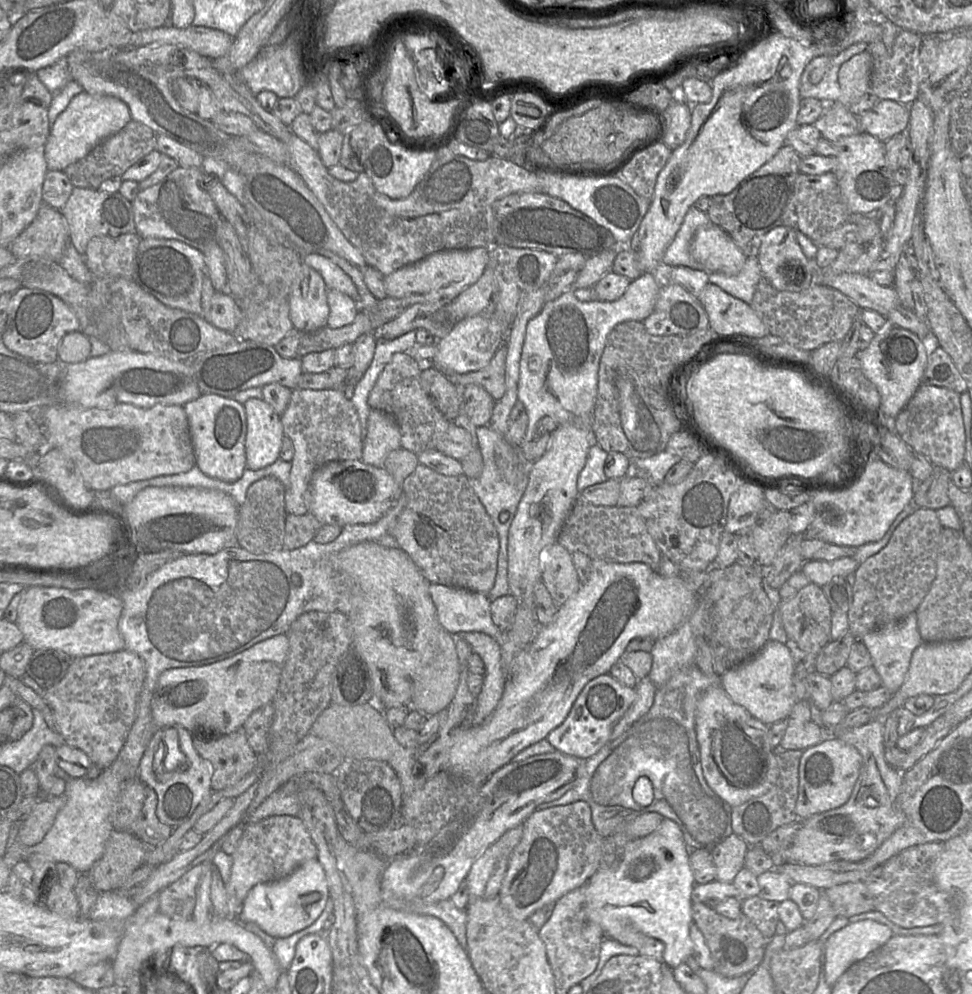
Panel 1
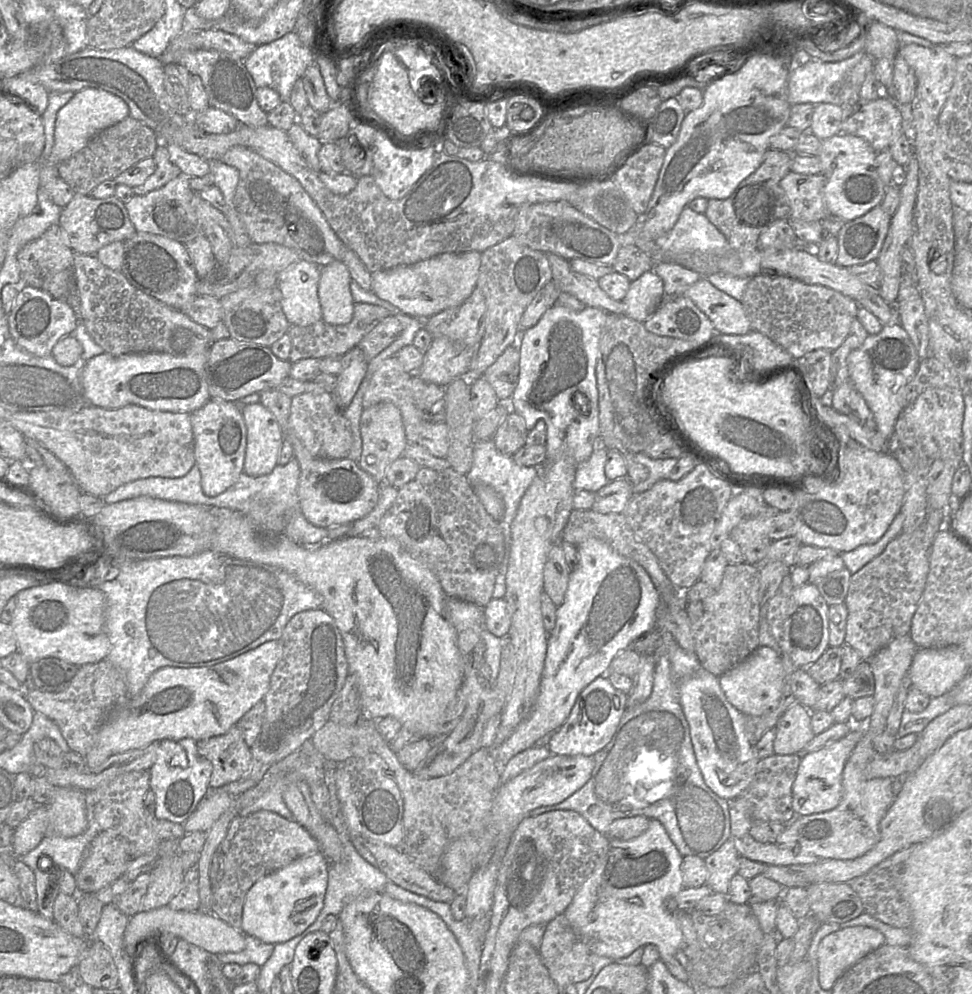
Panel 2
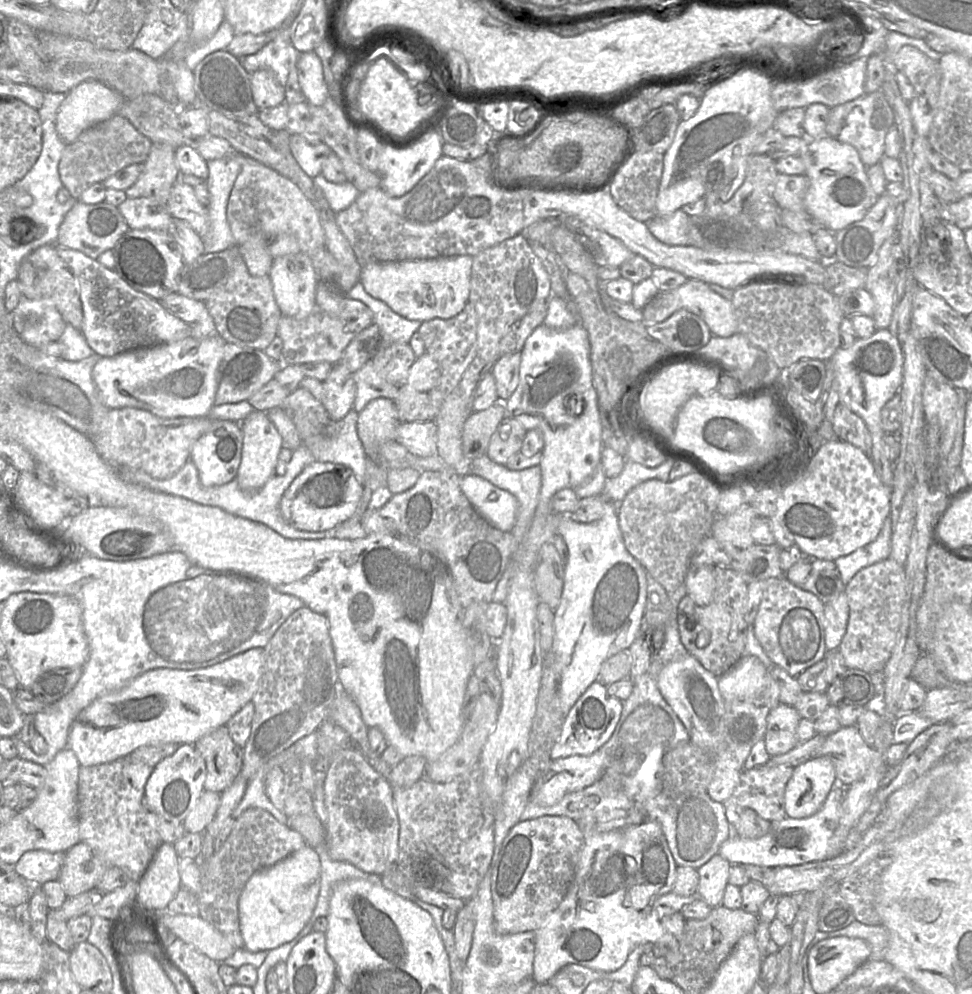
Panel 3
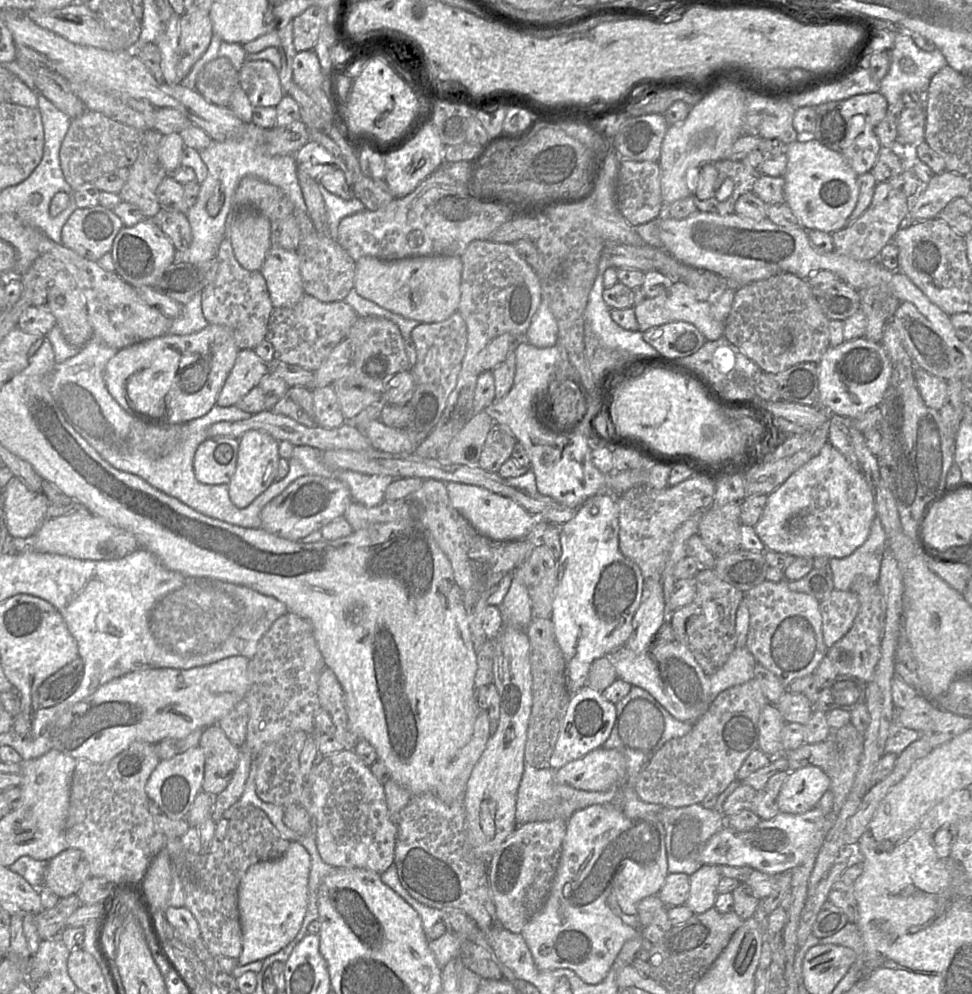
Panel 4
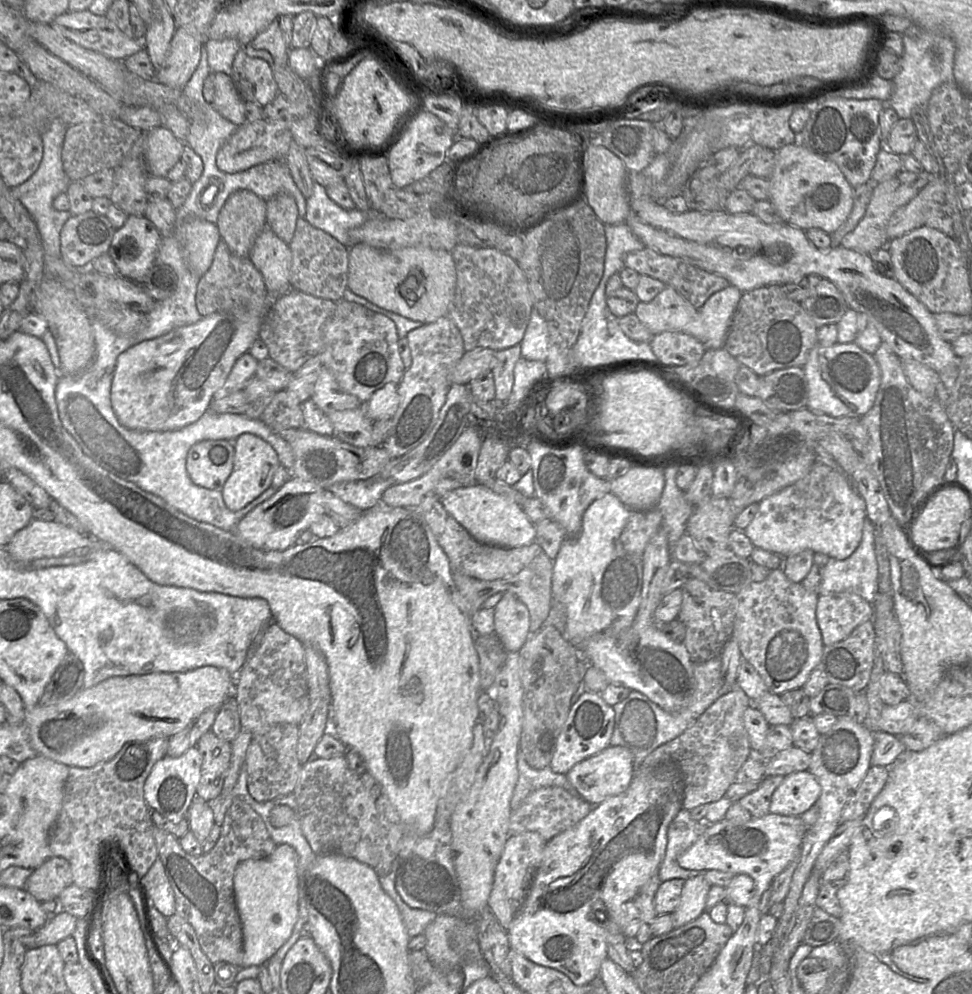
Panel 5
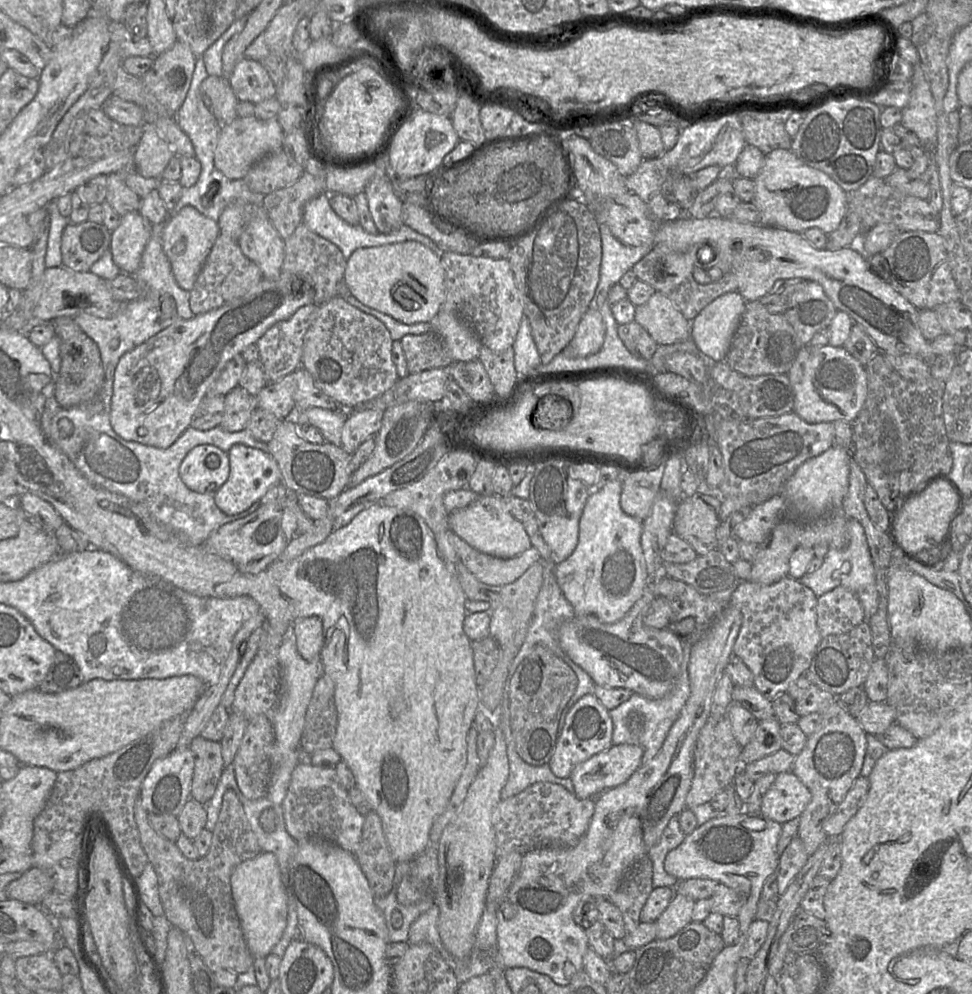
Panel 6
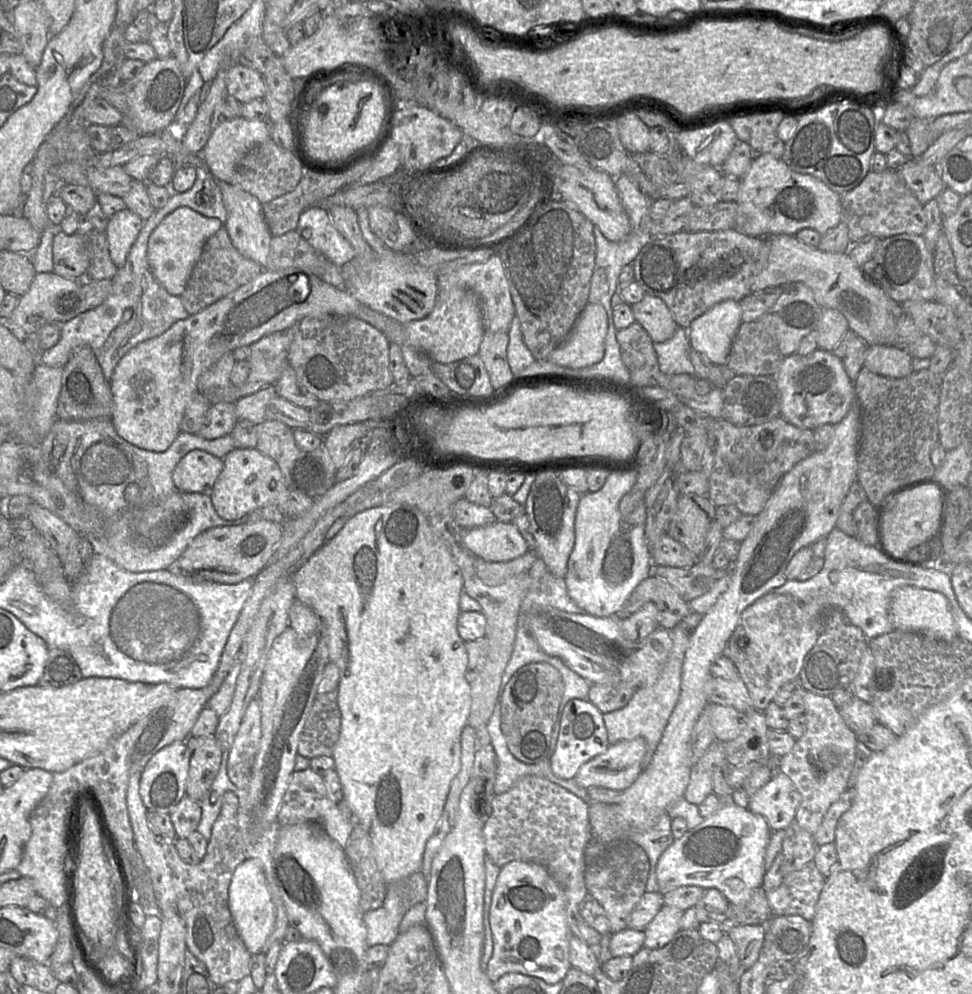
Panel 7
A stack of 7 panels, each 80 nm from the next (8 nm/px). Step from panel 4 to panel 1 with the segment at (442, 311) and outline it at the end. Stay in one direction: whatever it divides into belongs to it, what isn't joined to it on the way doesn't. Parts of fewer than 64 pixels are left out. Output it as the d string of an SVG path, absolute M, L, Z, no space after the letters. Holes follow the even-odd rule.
M475 247L435 252L413 264L384 275L384 288L388 297L400 298L408 304L428 302L450 303L465 289L474 284L487 268L489 249Z

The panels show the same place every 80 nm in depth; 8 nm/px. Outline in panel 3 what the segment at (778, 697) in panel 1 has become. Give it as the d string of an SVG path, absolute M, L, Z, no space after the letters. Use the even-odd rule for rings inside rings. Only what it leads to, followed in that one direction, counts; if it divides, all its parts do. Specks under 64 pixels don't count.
M752 655L743 656L718 678L723 700L747 700L761 693L768 683L768 668Z

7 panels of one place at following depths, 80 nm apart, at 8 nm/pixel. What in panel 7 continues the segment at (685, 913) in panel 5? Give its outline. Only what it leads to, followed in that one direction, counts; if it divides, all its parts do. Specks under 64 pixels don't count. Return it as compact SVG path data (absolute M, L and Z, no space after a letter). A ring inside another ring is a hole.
M664 905L645 927L644 948L659 949L665 946L680 930L680 920L685 911Z

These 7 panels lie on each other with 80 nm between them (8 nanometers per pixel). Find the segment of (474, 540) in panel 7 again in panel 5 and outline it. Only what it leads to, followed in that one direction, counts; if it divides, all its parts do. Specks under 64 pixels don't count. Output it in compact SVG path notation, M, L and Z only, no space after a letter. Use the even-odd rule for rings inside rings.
M473 484L447 492L441 497L446 511L478 542L506 548L516 548L535 541L535 524L522 507L512 499L486 486Z

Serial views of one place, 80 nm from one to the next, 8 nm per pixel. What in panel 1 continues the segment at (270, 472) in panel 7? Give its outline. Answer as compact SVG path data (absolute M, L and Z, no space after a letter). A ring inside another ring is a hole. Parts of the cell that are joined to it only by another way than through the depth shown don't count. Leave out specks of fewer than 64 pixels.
M250 398L244 403L247 435L246 465L259 470L274 463L280 455L284 431L279 416L263 399Z

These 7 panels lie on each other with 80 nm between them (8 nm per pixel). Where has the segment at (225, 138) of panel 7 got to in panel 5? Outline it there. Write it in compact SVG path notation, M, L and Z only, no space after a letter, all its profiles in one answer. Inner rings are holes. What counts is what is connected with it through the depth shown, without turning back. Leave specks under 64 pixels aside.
M286 120L245 122L238 126L237 130L219 149L216 165L219 170L225 173L242 172L268 161L284 159L292 142L292 133Z

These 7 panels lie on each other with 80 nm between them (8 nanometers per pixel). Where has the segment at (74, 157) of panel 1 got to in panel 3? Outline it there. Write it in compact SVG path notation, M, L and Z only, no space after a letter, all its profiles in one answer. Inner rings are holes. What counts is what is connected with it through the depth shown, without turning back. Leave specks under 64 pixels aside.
M84 81L72 88L57 111L56 130L64 145L73 143L79 135L95 124L103 122L118 113L123 97L106 85L94 81Z

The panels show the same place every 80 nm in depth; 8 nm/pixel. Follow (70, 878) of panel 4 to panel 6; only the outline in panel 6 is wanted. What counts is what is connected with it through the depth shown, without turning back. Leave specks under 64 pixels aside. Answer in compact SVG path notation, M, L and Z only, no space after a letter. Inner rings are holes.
M32 867L10 882L6 888L9 899L38 905L45 895L53 891L53 878L44 869Z

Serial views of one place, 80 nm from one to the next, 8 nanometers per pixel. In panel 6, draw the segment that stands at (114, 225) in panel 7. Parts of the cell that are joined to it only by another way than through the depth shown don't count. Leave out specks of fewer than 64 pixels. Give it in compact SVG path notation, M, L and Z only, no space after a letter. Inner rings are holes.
M138 212L121 216L119 226L111 232L110 250L114 263L125 274L134 274L152 236L152 224Z

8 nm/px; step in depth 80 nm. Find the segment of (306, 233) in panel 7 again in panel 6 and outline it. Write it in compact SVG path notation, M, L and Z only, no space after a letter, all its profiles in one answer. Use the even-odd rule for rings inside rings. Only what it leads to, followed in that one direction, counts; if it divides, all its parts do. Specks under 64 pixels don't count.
M323 192L310 199L303 208L302 223L311 231L335 244L341 250L346 259L348 259L351 254L359 248L368 248L406 241L416 241L433 251L438 251L438 247L434 241L405 224L389 233L378 232L377 234L370 234L366 232L360 225L350 225L334 212L329 203L329 199L330 194L327 192Z

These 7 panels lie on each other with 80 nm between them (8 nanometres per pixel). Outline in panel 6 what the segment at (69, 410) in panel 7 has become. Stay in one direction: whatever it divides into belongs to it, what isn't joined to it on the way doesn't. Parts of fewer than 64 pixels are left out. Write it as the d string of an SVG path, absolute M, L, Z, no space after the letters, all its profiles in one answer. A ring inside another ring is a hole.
M74 317L52 321L55 336L60 340L61 367L55 374L54 397L61 408L71 408L91 400L100 390L104 370L96 343L76 324Z

